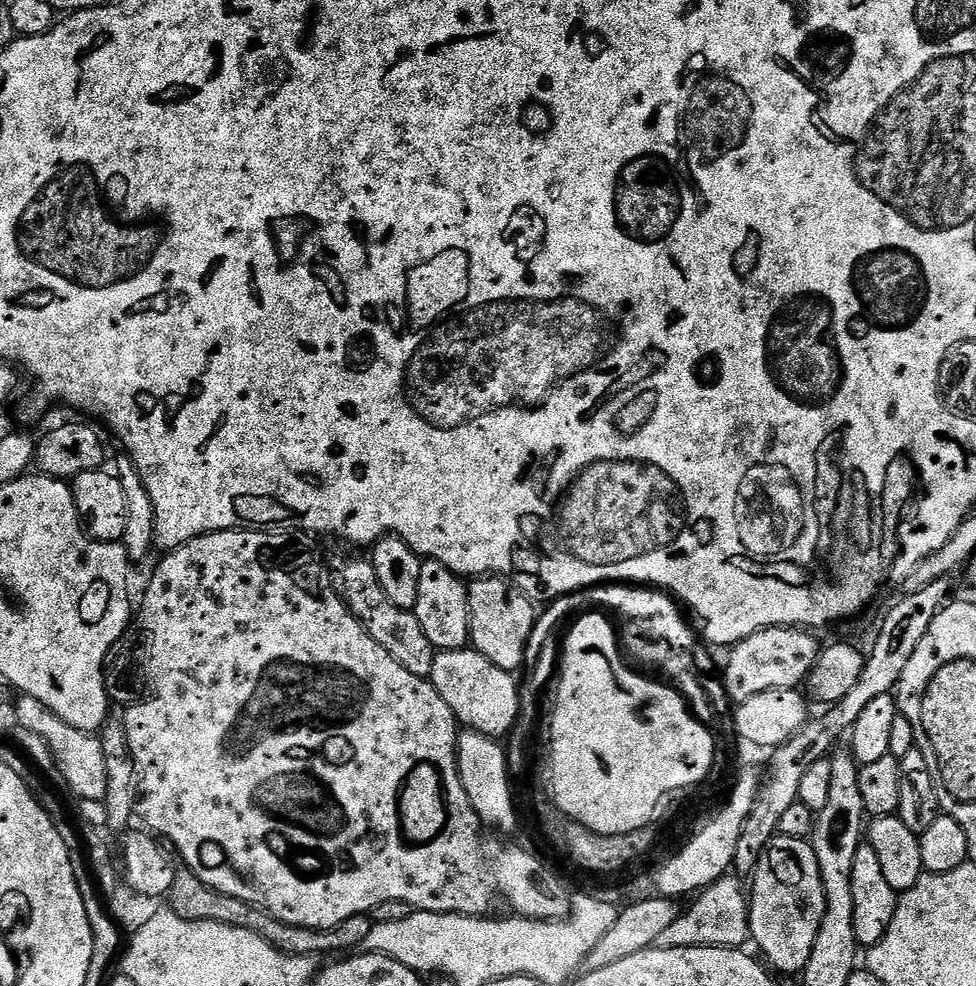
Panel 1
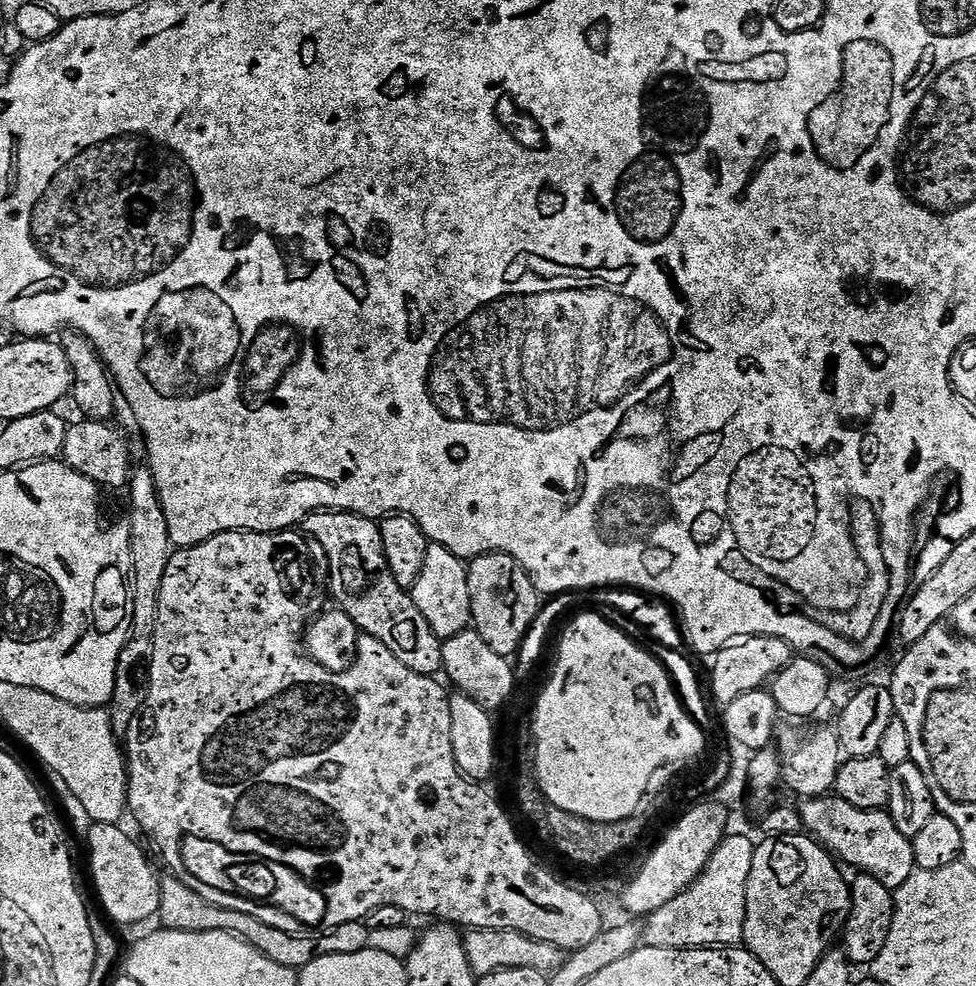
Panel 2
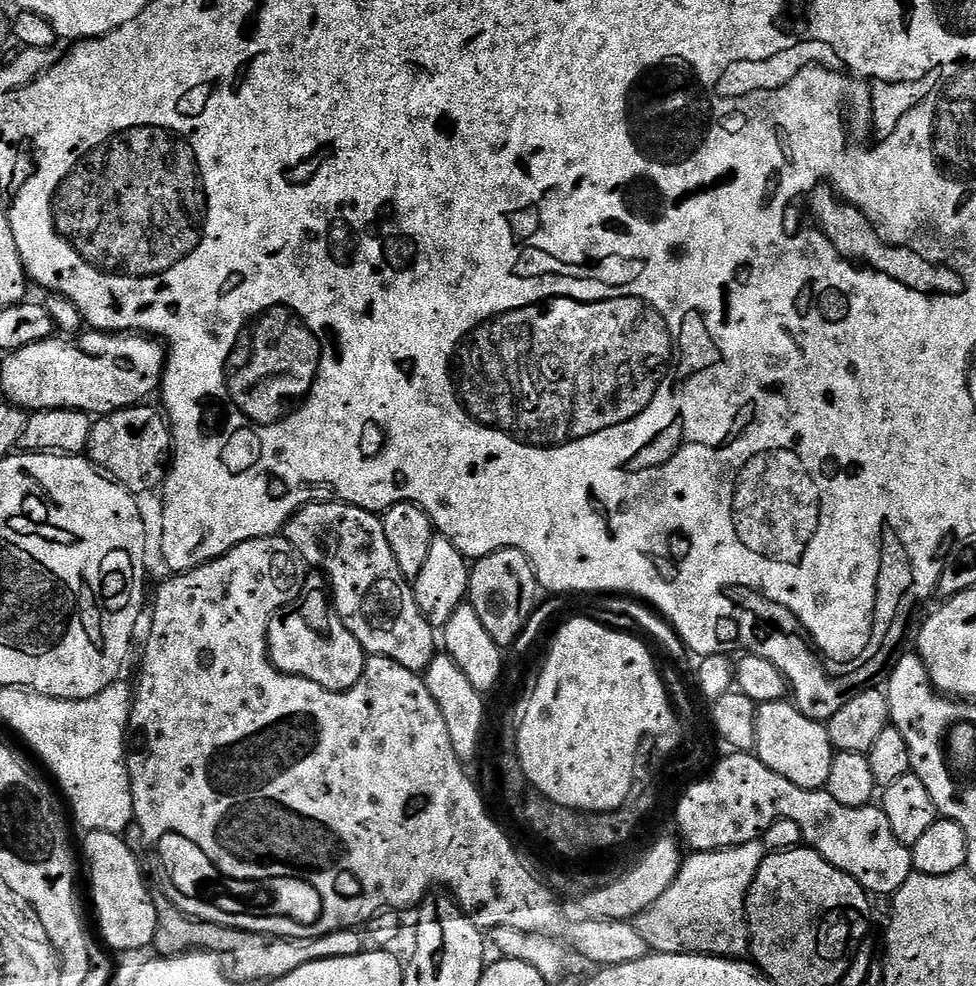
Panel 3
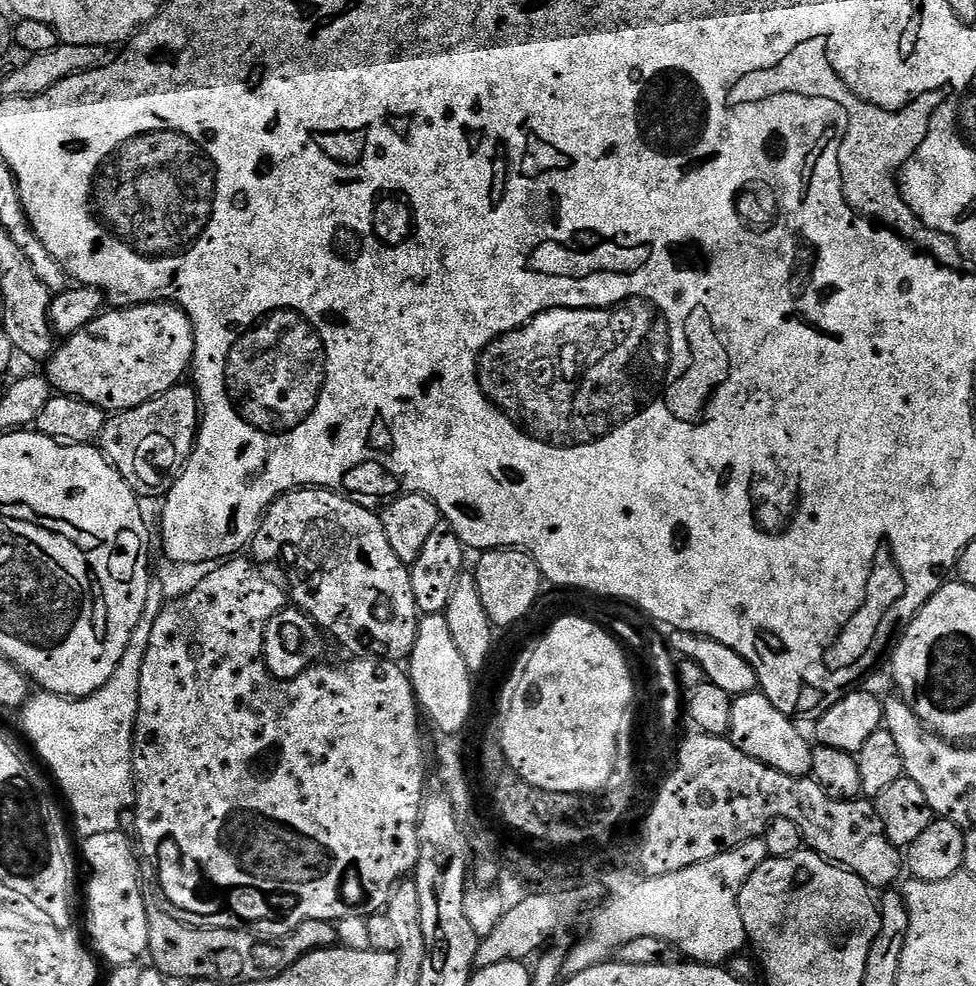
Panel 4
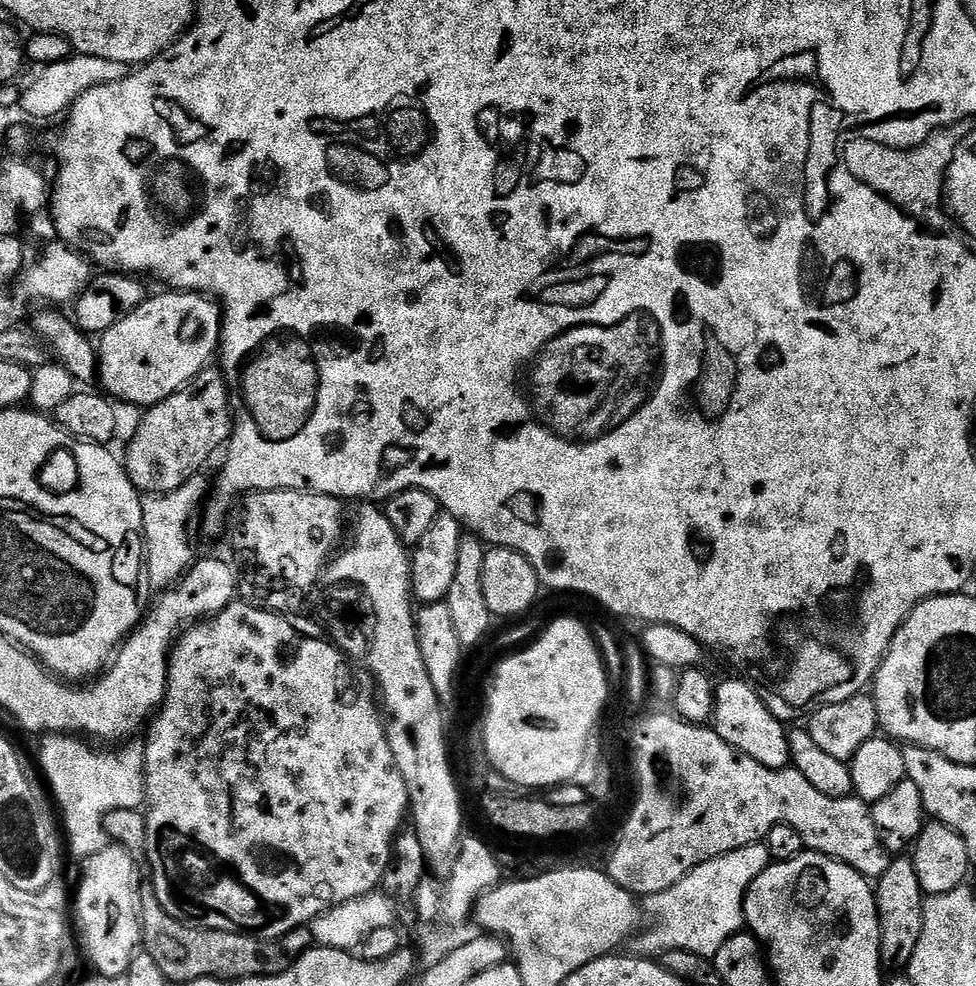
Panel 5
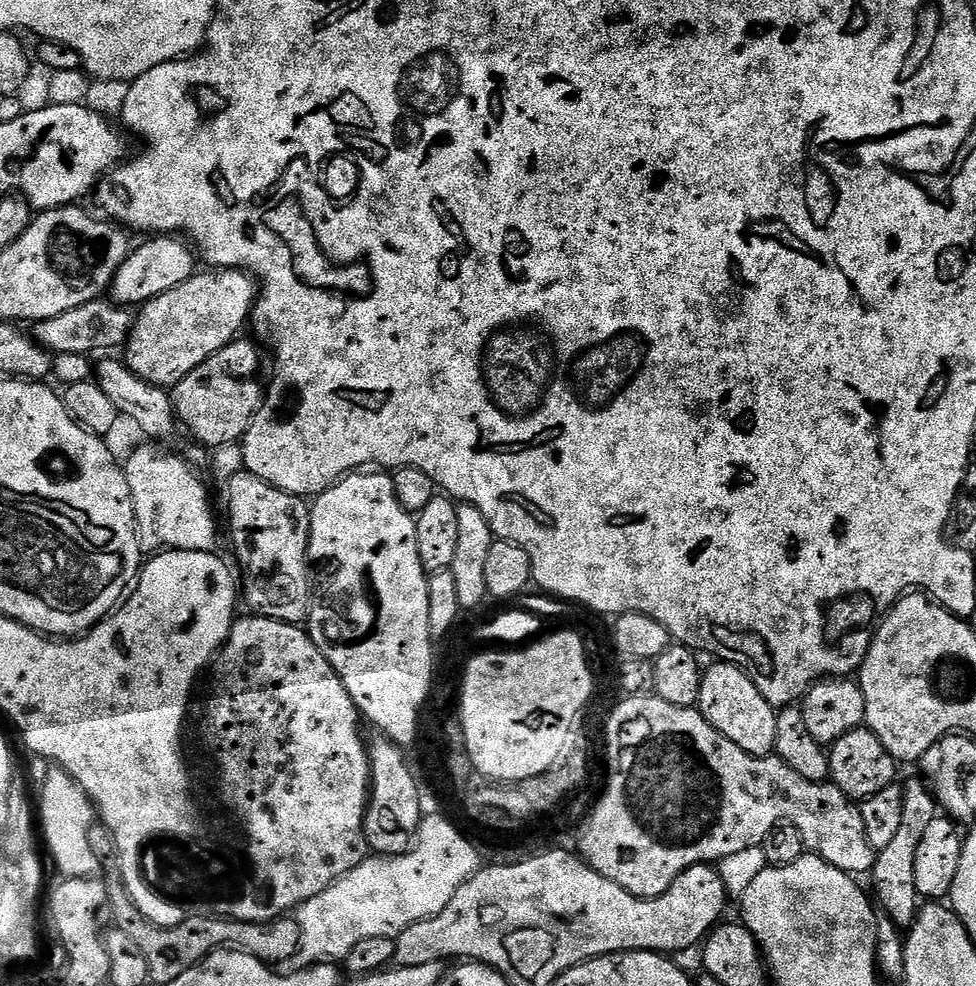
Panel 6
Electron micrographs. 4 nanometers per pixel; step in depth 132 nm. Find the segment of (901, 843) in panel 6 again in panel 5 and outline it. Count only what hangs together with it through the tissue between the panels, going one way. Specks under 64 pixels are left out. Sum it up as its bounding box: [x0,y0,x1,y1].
[874,859,926,970]

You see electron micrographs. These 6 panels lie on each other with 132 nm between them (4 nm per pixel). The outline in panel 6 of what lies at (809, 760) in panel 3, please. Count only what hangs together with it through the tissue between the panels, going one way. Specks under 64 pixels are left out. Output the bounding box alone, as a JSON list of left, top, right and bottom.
[698,662,778,756]

